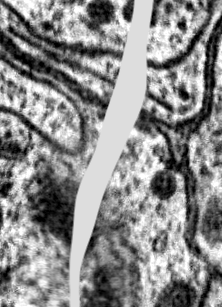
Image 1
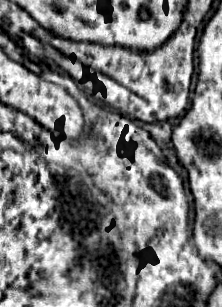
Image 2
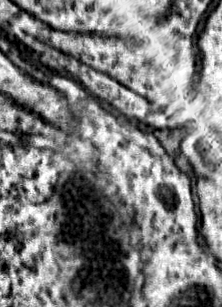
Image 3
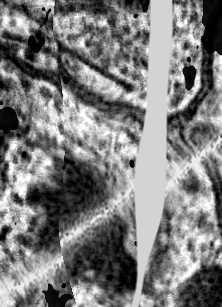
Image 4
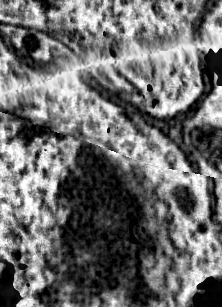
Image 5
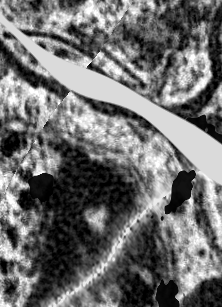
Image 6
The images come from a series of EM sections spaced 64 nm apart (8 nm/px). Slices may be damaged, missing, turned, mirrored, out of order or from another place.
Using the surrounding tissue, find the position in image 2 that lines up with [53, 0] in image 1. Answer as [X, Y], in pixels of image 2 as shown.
[63, 5]

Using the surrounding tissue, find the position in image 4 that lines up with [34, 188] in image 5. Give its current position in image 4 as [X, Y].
[4, 198]

